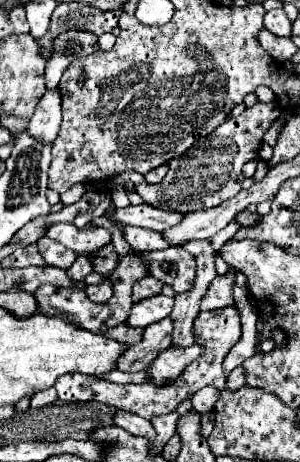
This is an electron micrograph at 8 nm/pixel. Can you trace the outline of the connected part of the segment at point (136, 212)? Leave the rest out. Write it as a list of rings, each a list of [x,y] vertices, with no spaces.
[[[129,205],[129,207],[115,207],[115,219],[119,223],[135,225],[135,227],[145,227],[153,231],[165,231],[167,227],[173,227],[183,219],[181,213],[167,213],[161,209],[155,209],[151,205]]]

